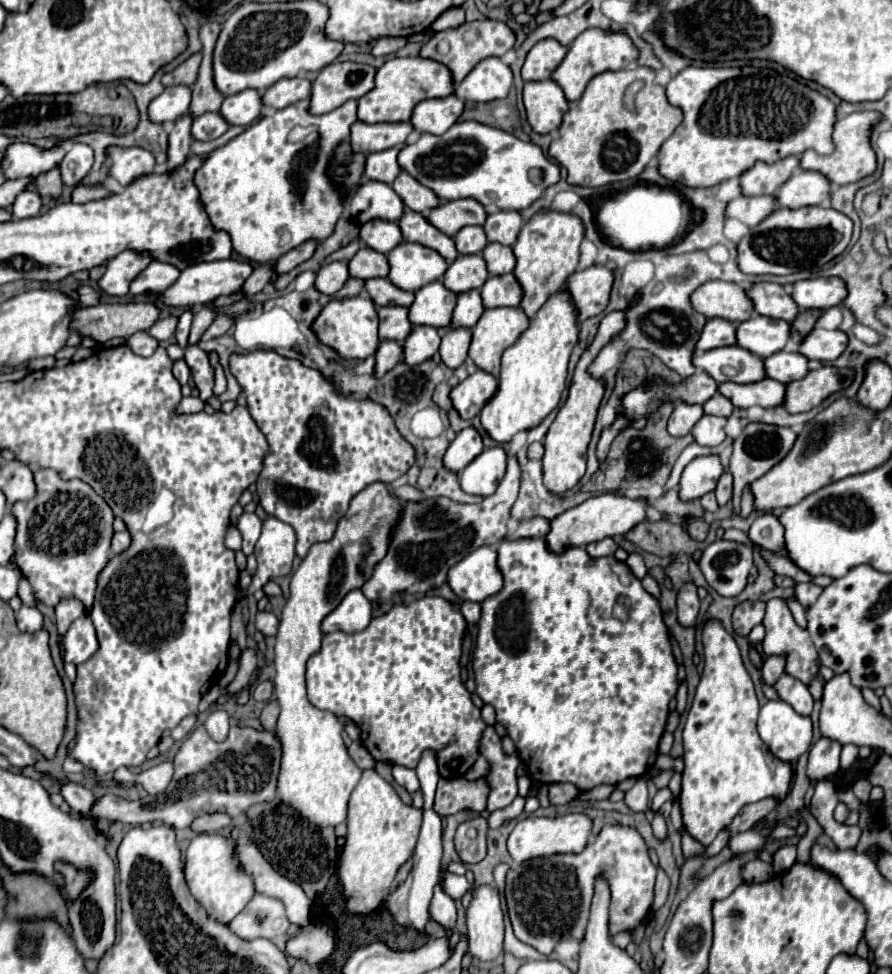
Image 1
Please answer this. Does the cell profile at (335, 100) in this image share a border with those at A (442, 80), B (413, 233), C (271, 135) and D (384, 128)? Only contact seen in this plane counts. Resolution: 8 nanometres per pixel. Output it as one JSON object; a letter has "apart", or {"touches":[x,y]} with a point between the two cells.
{"A":{"touches":[374,84]},"B":"apart","C":{"touches":[329,111]},"D":"apart"}

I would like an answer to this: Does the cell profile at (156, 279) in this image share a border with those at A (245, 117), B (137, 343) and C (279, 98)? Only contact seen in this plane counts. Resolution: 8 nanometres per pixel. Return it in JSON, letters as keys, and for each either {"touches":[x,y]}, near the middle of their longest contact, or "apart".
{"A":"apart","B":"apart","C":"apart"}

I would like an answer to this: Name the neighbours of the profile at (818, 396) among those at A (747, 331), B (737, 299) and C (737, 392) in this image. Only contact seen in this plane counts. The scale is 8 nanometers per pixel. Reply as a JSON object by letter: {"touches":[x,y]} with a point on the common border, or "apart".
{"A":"apart","B":"apart","C":{"touches":[785,395]}}

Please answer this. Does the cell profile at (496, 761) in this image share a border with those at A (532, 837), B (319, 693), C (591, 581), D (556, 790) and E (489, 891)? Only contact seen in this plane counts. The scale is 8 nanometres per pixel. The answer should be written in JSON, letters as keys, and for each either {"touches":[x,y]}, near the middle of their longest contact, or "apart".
{"A":"apart","B":{"touches":[480,740]},"C":{"touches":[519,758]},"D":"apart","E":"apart"}

